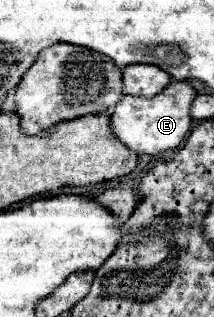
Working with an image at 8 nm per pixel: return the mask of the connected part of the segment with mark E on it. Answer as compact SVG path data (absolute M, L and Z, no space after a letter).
M172 80L158 96L154 98L138 98L138 96L124 96L118 104L114 114L110 116L112 134L132 152L156 156L166 150L174 150L182 144L192 128L192 118L188 116L188 106L196 96L194 88L188 82Z

